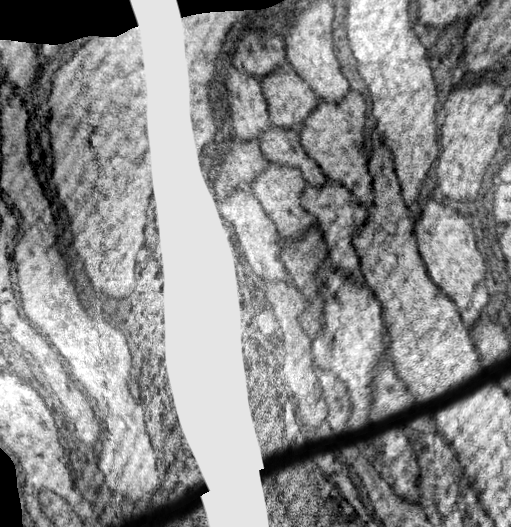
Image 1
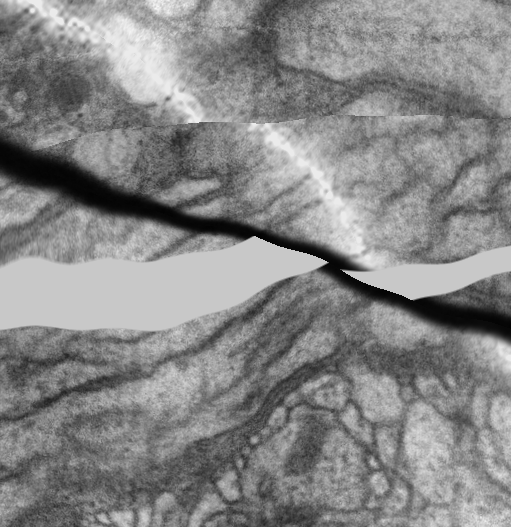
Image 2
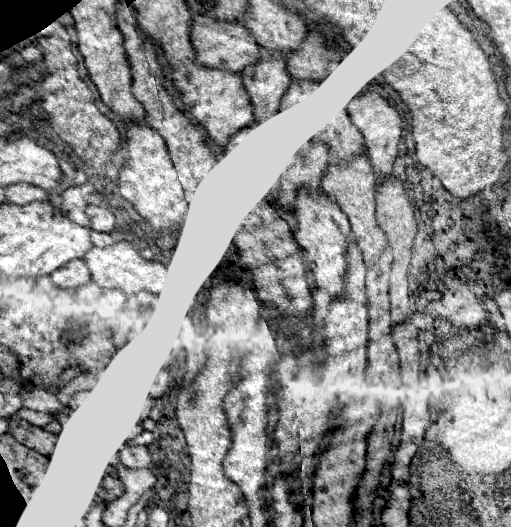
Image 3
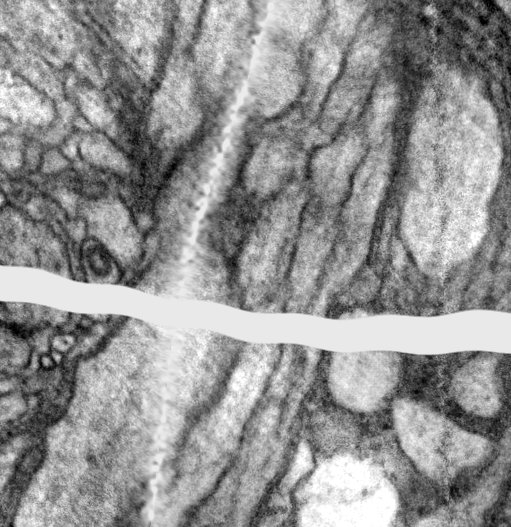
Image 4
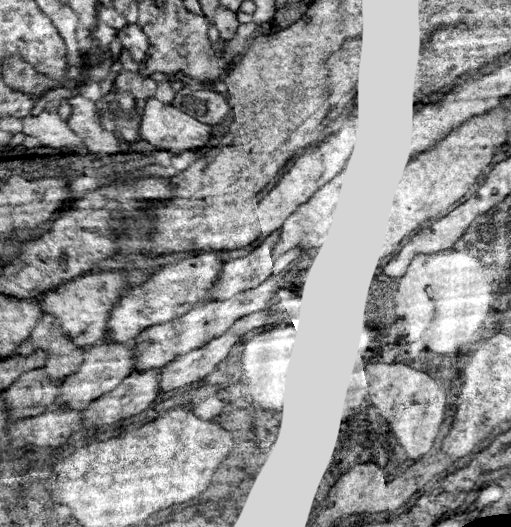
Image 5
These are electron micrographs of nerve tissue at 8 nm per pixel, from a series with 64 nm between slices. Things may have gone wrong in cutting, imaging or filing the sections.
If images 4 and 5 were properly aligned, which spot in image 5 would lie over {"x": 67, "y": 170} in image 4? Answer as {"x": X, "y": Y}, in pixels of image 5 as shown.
{"x": 110, "y": 85}

